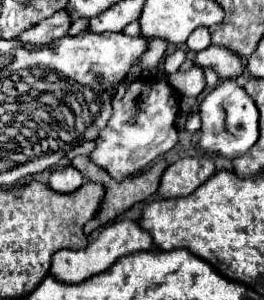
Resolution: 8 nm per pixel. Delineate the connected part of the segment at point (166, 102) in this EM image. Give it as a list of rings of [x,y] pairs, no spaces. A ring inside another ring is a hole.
[[[97,76],[97,80],[101,82],[101,90],[111,96],[113,114],[107,126],[99,132],[95,150],[89,154],[89,160],[109,172],[111,178],[121,182],[135,172],[141,172],[157,156],[169,152],[177,144],[179,134],[175,118],[179,114],[179,98],[165,78],[137,78],[133,82],[125,82],[127,92],[123,98],[117,98],[117,86],[105,82],[101,76]]]

